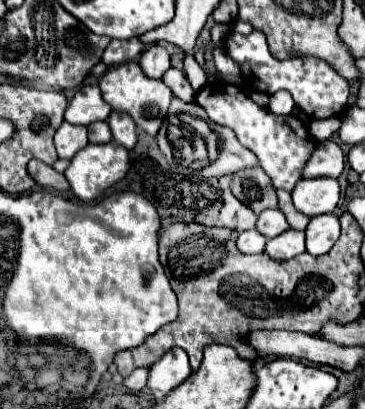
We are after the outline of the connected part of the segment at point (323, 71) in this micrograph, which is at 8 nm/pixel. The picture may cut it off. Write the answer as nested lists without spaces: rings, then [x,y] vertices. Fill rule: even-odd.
[[[253,31],[247,37],[239,33],[229,33],[225,39],[225,51],[241,65],[247,87],[267,93],[267,95],[273,95],[279,89],[287,89],[293,95],[295,105],[313,119],[327,119],[347,109],[349,83],[323,59],[293,57],[293,59],[279,61],[271,55],[265,35],[261,31]]]

